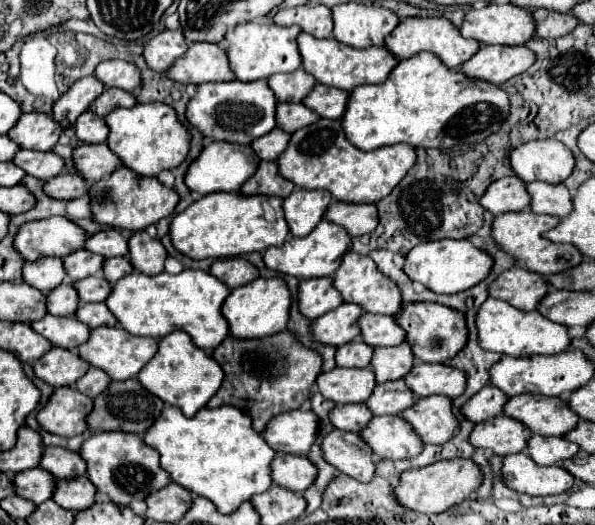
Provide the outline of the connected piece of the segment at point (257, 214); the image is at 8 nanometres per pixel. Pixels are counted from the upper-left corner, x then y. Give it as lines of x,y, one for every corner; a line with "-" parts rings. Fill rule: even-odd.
211,193
173,217
169,227
171,243
179,253
191,259
223,259
251,251
263,253
267,247
279,247
287,239
289,227
283,217
281,203
283,199
277,197
243,197
235,193

